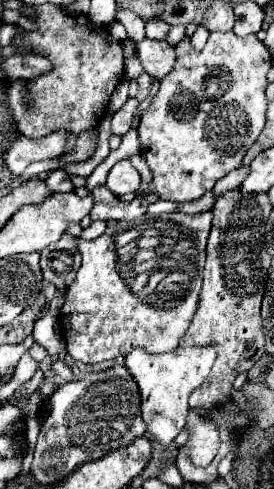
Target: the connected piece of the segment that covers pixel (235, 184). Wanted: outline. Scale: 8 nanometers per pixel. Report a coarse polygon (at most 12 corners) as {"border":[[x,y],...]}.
{"border":[[248,166],[232,170],[212,188],[214,200],[228,190],[240,188]]}

